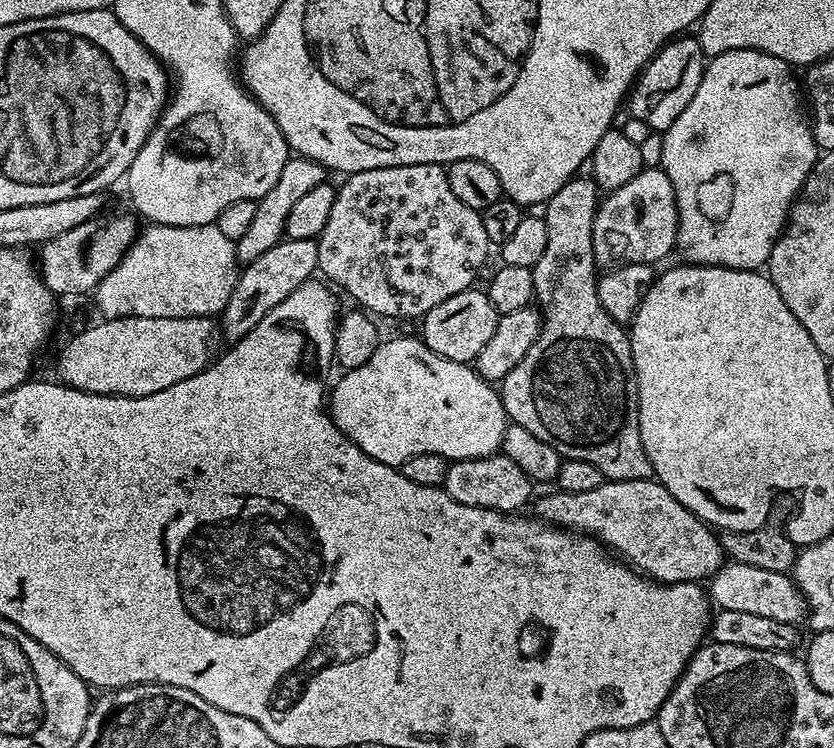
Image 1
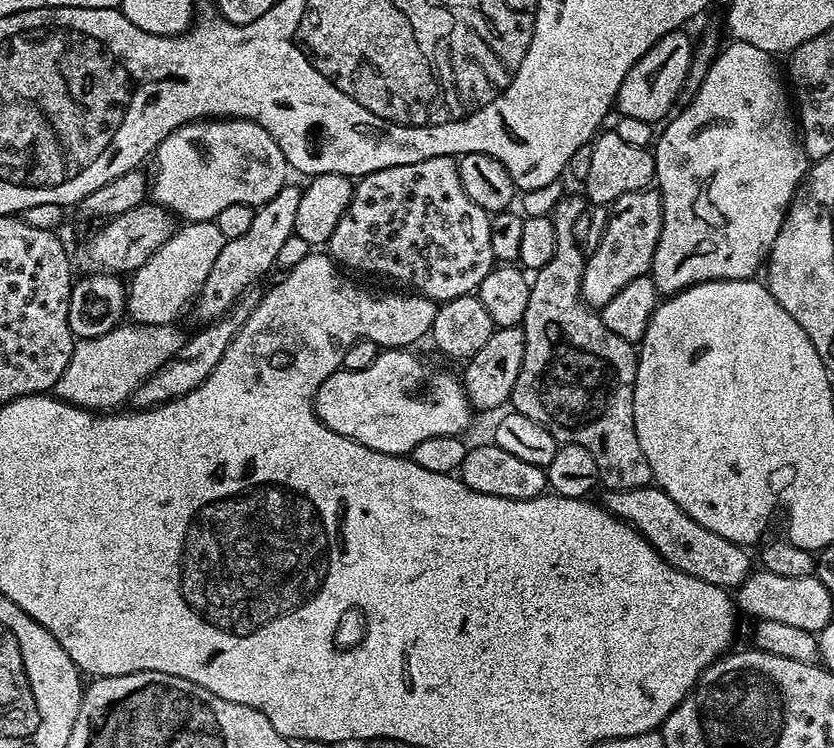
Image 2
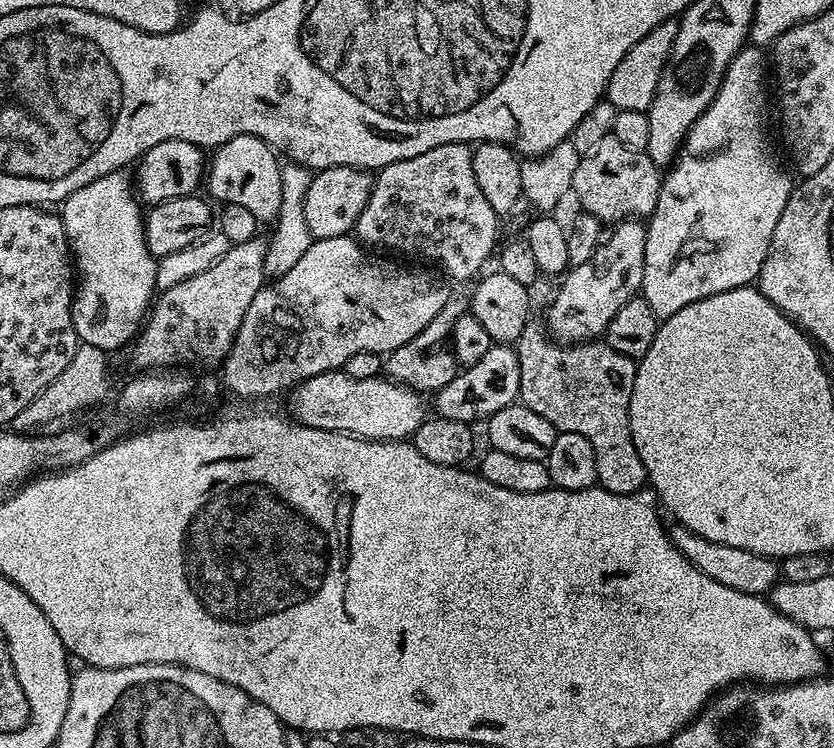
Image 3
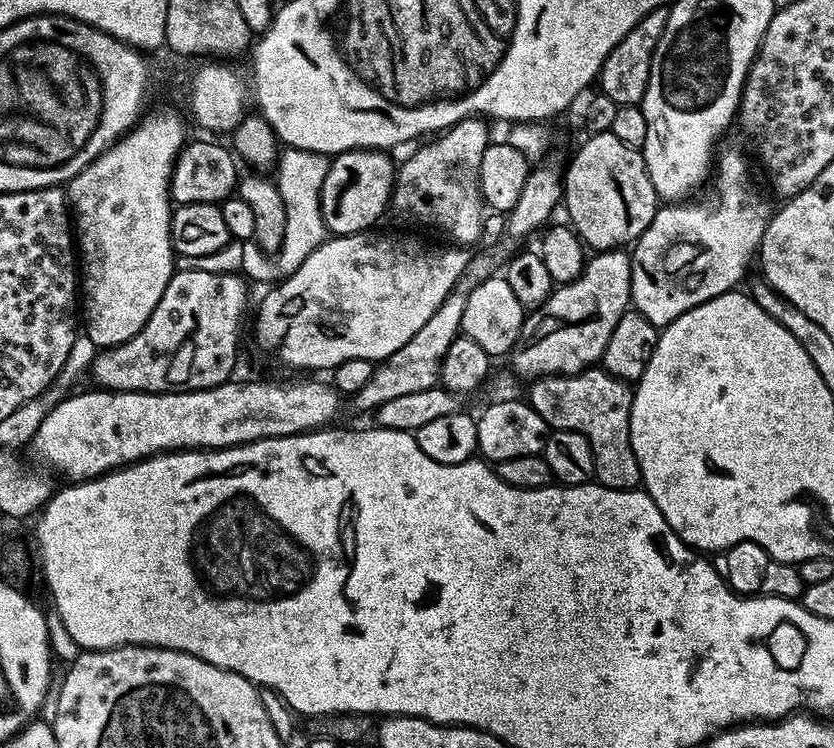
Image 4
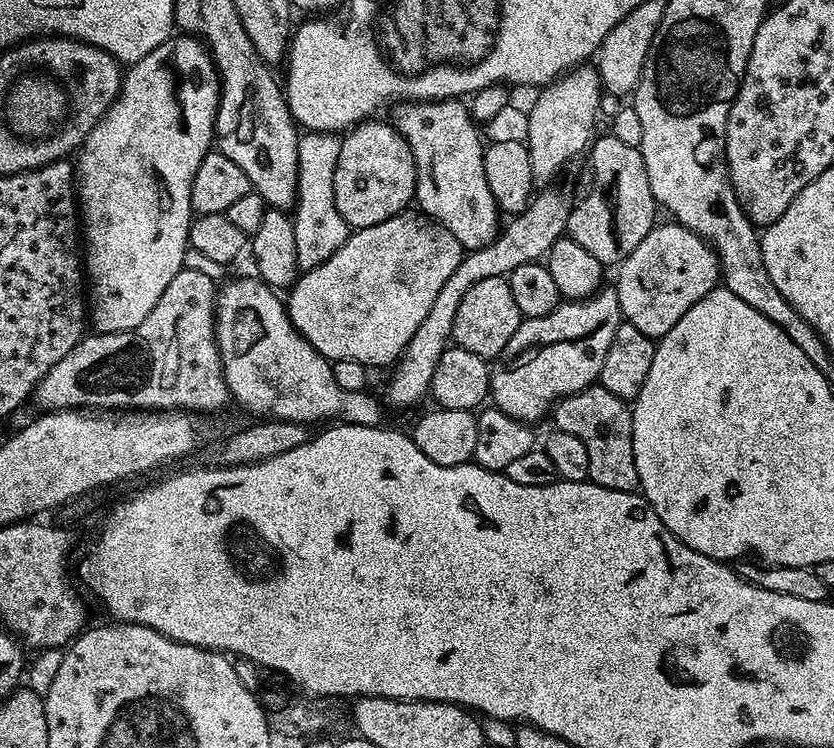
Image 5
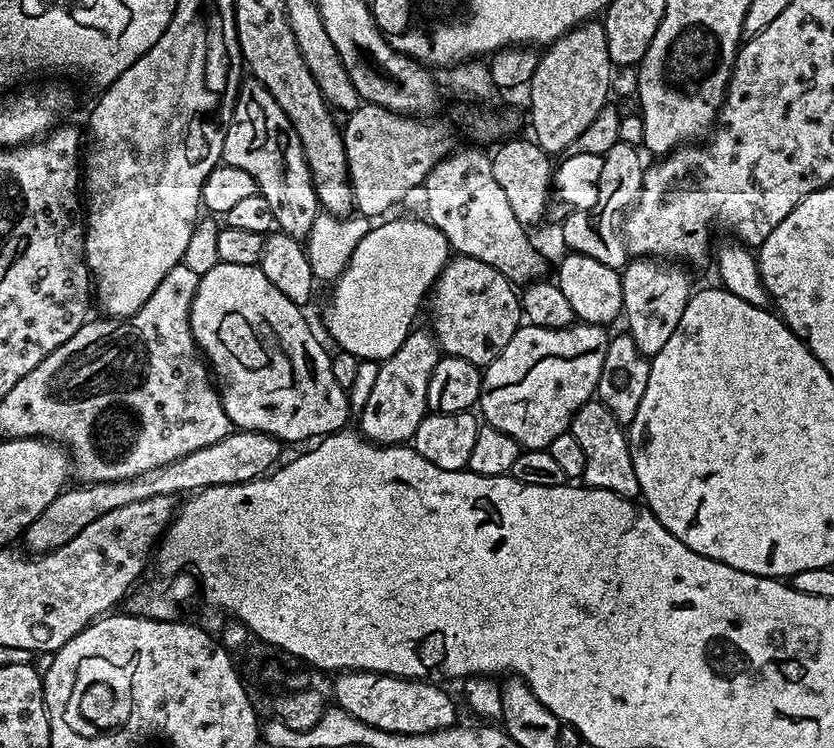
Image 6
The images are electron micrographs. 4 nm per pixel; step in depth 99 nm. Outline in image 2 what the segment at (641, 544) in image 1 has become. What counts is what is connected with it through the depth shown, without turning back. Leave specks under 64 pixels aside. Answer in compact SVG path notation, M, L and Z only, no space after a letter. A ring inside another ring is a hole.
M649 486L617 492L605 491L603 495L603 507L641 532L646 542L650 542L650 546L658 550L661 558L680 572L725 590L739 589L740 584L752 575L754 560L753 557L752 560L748 557L747 547L730 542L722 538L722 534L714 534L714 530L706 530L706 526L694 522L694 518L683 512L674 502L674 498L670 498L670 494L666 494L661 488Z

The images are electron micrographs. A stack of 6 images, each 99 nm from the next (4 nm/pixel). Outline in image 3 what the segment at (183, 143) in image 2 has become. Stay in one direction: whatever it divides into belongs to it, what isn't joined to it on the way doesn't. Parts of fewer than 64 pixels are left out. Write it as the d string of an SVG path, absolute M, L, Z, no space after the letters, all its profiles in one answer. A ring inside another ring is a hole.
M236 136L211 153L206 168L207 195L213 201L220 200L221 205L246 206L258 222L275 221L282 201L281 167L277 153L266 141L259 140L257 136Z

